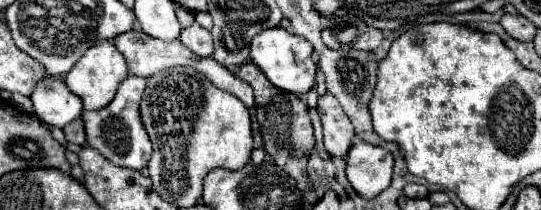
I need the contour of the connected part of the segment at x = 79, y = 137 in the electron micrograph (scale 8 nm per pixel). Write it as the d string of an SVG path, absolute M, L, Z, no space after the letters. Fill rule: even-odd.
M77 116L77 120L73 120L71 124L67 124L67 128L63 130L65 132L65 138L71 142L71 144L85 144L85 128L83 128L83 118Z

